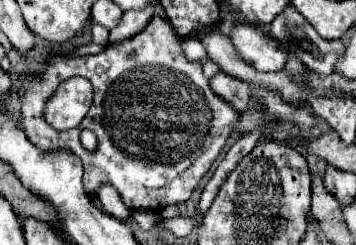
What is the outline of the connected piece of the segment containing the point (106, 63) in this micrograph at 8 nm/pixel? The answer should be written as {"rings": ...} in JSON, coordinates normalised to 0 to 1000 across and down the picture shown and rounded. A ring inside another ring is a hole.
{"rings":[[[427,73],[421,98],[388,131],[382,147],[343,163],[331,180],[303,180],[298,204],[230,237],[174,237],[140,220],[129,253],[118,253],[118,302],[62,302],[56,310],[56,424],[62,424],[62,514],[84,580],[118,612],[163,612],[191,604],[202,612],[236,669],[236,776],[242,792],[264,792],[287,743],[315,751],[331,792],[343,800],[348,833],[365,857],[388,849],[427,849],[455,857],[466,833],[511,833],[522,824],[551,759],[562,751],[567,718],[590,694],[596,661],[618,629],[640,547],[652,539],[652,506],[669,490],[669,457],[624,416],[584,351],[584,318],[567,302],[562,253],[522,253],[511,220],[483,220],[489,155],[478,155],[478,122],[466,122],[466,90],[455,73]],[[382,212],[382,237],[365,220]],[[197,310],[236,310],[258,335],[264,359],[264,416],[253,457],[230,490],[225,531],[191,531],[185,547],[157,547],[118,498],[118,416],[140,392],[140,367],[163,351],[169,327]],[[258,531],[275,563],[275,596],[264,620],[247,620],[225,588],[225,539]]]}

